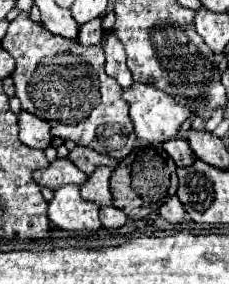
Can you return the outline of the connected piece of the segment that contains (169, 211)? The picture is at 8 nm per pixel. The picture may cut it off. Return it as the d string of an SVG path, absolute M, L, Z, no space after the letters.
M169 197L167 203L163 203L159 207L159 215L163 219L167 219L169 223L179 223L183 219L183 215L185 215L185 209L183 209L183 205L181 205L181 201L177 197Z

